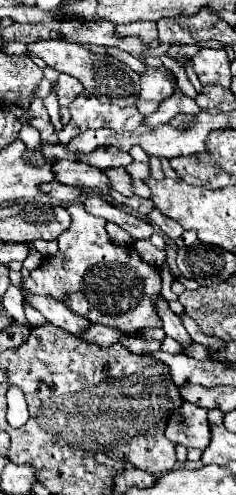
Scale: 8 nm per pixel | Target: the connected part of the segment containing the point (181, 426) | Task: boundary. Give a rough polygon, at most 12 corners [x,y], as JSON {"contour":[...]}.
{"contour":[[184,401],[166,437],[184,447],[210,443],[208,409]]}

